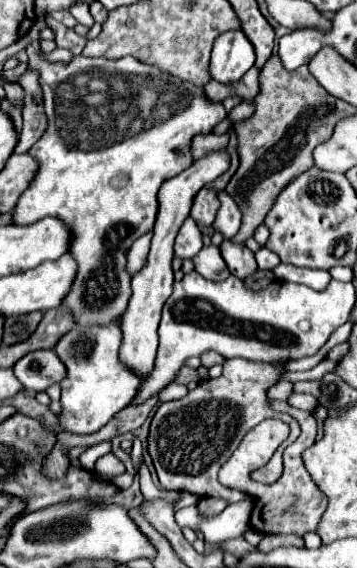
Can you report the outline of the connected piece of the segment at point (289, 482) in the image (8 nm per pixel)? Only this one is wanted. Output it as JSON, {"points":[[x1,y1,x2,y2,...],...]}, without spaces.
{"points":[[269,401,271,409,275,411,285,411,291,417,295,417,301,425,301,435,299,439,285,451,285,473,279,481,275,481,273,485,263,485,263,483,255,483,255,489,247,489,247,495,255,497,253,501,253,511,251,511,251,527,263,535,299,535,303,537,305,533,311,533,317,529,317,523,327,507,327,497,323,495,321,489,317,489,317,485,313,483,313,479,309,477,309,473,303,467,301,461,301,451,305,451,307,447,311,447,315,443,315,435,317,435,317,423,313,413,309,411,301,411,295,409,291,405,287,405,285,401]]}

